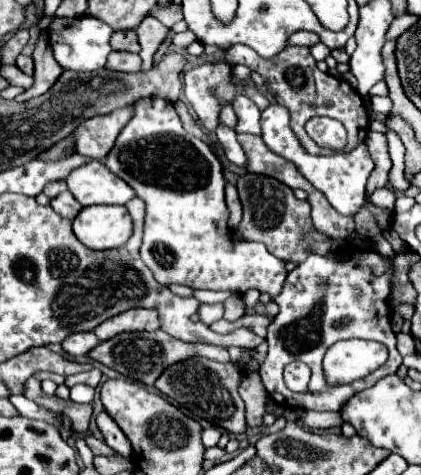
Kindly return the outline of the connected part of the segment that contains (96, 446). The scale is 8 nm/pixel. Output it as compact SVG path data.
M85 437L85 443L89 445L89 449L93 451L93 455L103 455L103 453L113 453L111 447L107 447L103 441L95 439L95 437Z

